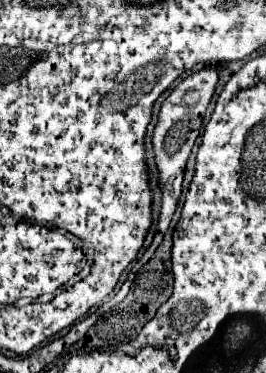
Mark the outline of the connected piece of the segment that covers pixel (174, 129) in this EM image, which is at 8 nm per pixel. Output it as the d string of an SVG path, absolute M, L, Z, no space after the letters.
M202 68L194 74L190 74L188 78L184 78L172 92L170 96L164 100L160 116L158 116L158 124L154 128L154 154L156 154L156 164L158 164L158 172L160 172L160 188L162 188L162 212L160 212L156 233L152 244L145 251L140 262L150 260L156 249L161 244L165 232L168 230L172 222L172 216L176 212L180 194L182 194L182 180L184 180L184 170L186 170L186 162L190 158L192 146L196 144L196 138L200 134L202 128L202 116L206 114L206 108L210 104L210 98L214 94L218 82L218 72L212 68Z

